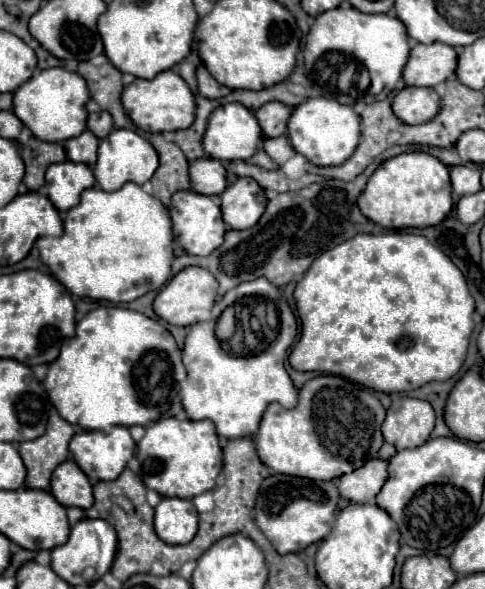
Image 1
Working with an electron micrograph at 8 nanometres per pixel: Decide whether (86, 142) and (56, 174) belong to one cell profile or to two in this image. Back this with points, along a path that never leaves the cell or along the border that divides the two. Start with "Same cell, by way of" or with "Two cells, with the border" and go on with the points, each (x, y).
Two cells, with the border (67, 159), (71, 160), (73, 163), (88, 164), (88, 166), (93, 167)

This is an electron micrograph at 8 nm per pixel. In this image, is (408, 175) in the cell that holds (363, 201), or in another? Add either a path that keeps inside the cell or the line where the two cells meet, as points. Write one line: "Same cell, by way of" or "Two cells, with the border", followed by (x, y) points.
Same cell, by way of (387, 186)

